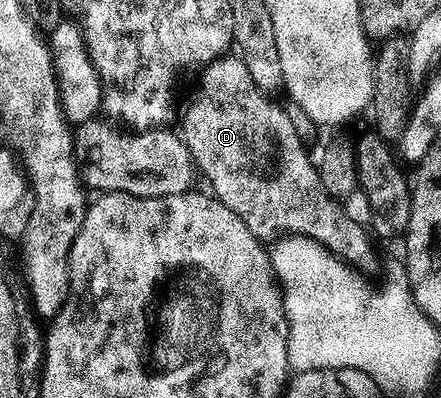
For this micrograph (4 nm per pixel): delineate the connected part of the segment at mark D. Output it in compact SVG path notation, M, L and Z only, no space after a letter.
M228 53L222 59L206 64L201 74L203 80L199 83L200 91L188 105L183 120L182 115L178 120L180 123L177 131L194 166L211 182L210 194L220 199L229 209L233 209L233 213L237 213L237 217L241 217L241 221L245 221L245 225L249 225L251 232L259 239L271 241L284 233L306 235L307 238L323 244L332 255L352 265L360 268L369 266L375 255L371 252L365 227L354 224L343 213L340 204L324 193L316 164L313 159L311 163L306 149L303 148L303 136L297 133L288 112L282 111L277 104L270 103L267 100L270 98L264 91L257 89L257 85L249 77L249 69L238 54Z

